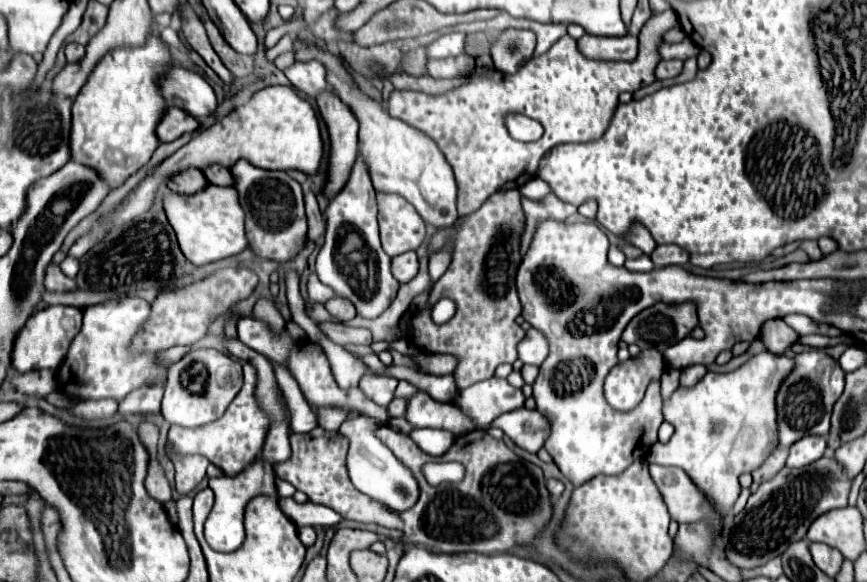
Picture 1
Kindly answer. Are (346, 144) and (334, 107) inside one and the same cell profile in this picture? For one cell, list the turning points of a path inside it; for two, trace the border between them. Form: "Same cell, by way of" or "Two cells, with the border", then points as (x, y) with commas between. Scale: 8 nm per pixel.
Same cell, by way of (342, 126)

